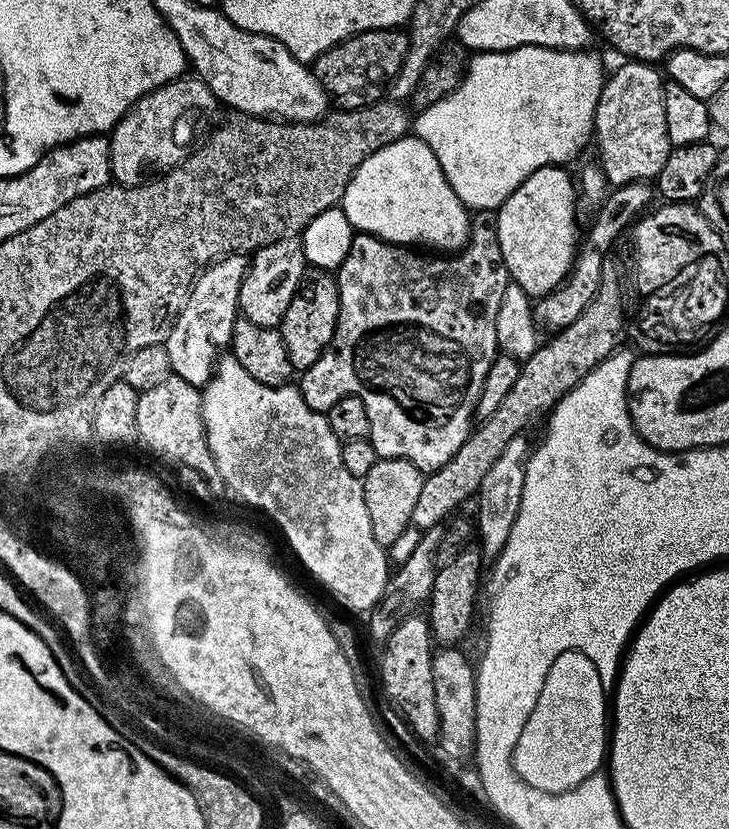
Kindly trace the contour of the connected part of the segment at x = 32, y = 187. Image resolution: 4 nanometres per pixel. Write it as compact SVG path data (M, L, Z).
M97 134L57 145L41 156L31 170L19 177L24 180L24 196L28 196L28 200L36 196L36 204L40 204L40 208L36 208L36 216L32 216L32 223L36 225L66 202L95 189L105 188L111 183L111 141Z

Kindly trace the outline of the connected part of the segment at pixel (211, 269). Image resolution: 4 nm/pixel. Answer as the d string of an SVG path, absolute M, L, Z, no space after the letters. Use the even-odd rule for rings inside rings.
M244 254L226 256L208 265L196 277L188 300L180 307L180 312L168 331L168 339L163 343L171 375L182 378L199 389L203 389L212 379L218 357L232 343L232 331L240 310L242 278L248 269L248 262L249 257Z

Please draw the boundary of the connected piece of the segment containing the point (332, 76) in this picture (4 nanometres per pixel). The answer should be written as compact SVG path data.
M400 28L360 32L323 52L314 62L314 71L320 85L335 103L336 100L340 103L337 105L341 109L367 108L385 95L386 82L391 82L400 72L409 43L409 33Z

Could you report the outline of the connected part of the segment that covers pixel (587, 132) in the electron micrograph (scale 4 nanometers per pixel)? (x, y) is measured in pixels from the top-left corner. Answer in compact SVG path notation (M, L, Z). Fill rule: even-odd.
M523 45L520 48L510 49L508 52L482 52L473 55L467 61L464 78L458 87L446 98L442 98L428 108L423 109L417 115L420 116L417 120L415 117L415 136L422 142L426 142L426 146L430 146L430 150L434 150L442 170L446 174L446 182L450 182L454 194L464 203L465 208L469 210L475 210L475 208L499 209L500 205L506 202L506 198L510 194L514 194L514 190L518 190L518 186L525 178L530 174L534 174L534 170L545 168L547 164L563 165L568 162L564 160L570 159L587 140L589 143L590 137L594 132L591 119L596 115L596 103L600 97L600 91L604 88L606 79L606 68L604 72L599 58L591 56L590 53L591 51L588 50L568 51L566 49L543 48L538 45Z

